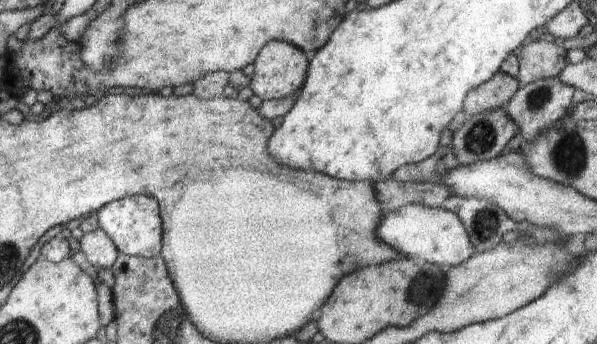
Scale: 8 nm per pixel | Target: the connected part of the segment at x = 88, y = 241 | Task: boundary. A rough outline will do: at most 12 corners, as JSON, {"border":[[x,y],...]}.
{"border":[[100,228],[84,233],[79,244],[98,271],[119,258],[114,241]]}

